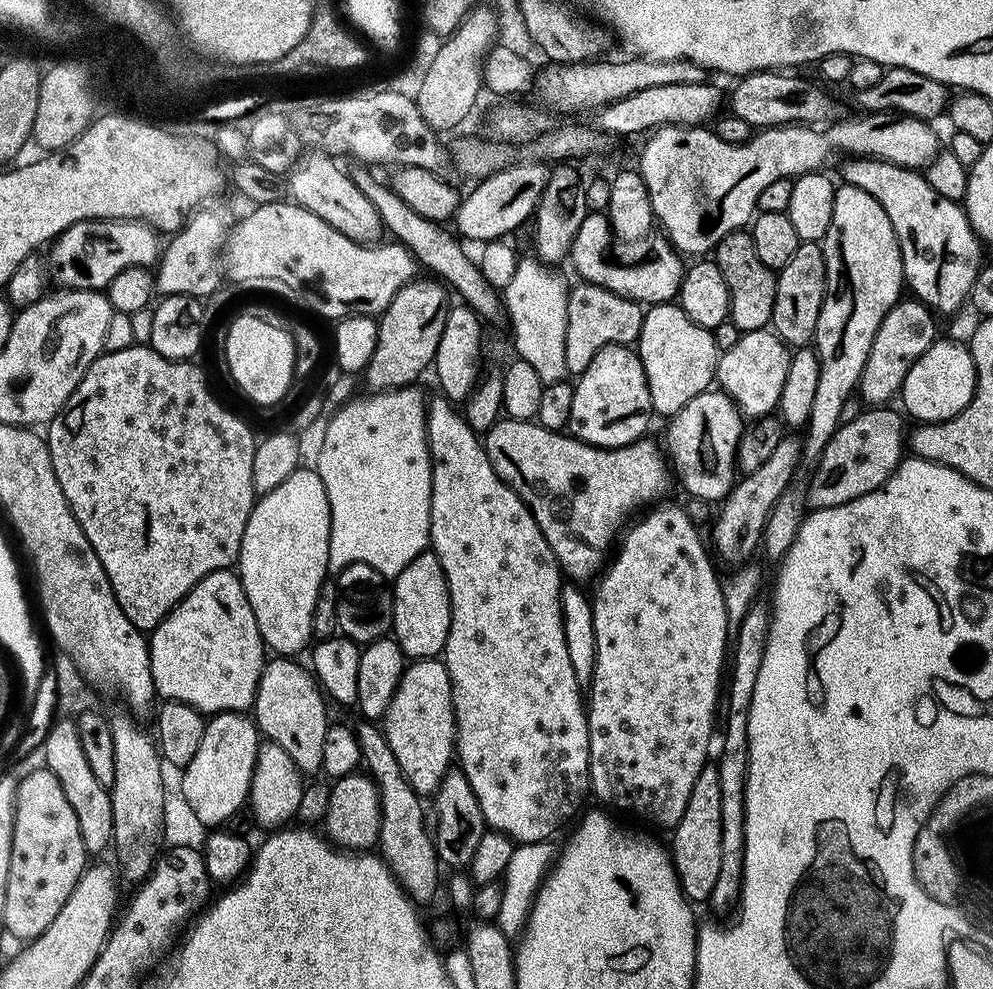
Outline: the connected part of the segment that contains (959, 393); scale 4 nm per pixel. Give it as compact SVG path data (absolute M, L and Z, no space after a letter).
M936 338L932 344L914 363L909 366L909 370L901 385L898 400L904 403L903 411L909 417L913 416L913 421L926 424L937 424L939 420L949 420L957 416L966 405L970 403L976 394L976 363L972 353L968 351L967 343L959 344L956 340L941 340Z

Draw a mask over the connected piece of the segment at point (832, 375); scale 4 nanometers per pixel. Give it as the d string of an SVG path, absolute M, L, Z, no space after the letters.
M847 182L837 187L832 228L834 236L836 232L837 238L840 239L840 260L844 263L844 276L848 279L848 297L845 298L841 308L825 307L816 323L814 351L820 361L820 377L818 386L814 390L814 402L808 415L806 431L803 433L804 440L801 439L800 442L800 460L802 464L804 462L808 466L815 465L820 458L820 451L840 427L842 417L845 415L844 403L847 402L848 395L859 385L861 372L871 352L880 323L888 312L899 305L896 303L900 300L900 291L905 291L906 288L902 254L898 246L898 238L894 234L894 226L890 226L890 218L886 218L886 210L882 210L880 203L870 194L866 194L866 190Z

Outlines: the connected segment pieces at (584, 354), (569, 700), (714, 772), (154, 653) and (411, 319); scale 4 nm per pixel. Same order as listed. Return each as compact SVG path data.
M603 283L580 284L577 288L575 285L568 293L565 369L569 373L579 374L590 366L598 350L611 344L631 345L639 337L641 319L642 308L637 301L610 291Z
M436 394L436 397L428 404L428 412L426 411L426 439L428 442L428 454L430 457L430 465L432 468L432 530L430 533L430 548L431 551L436 553L436 556L440 560L440 565L444 571L444 576L448 580L448 593L450 594L450 602L452 603L452 621L448 627L448 637L444 643L444 651L442 653L442 659L446 670L448 671L448 677L452 682L452 711L456 714L456 747L455 751L458 753L458 764L462 767L462 775L470 782L470 786L474 790L474 794L480 800L480 809L484 815L484 823L489 829L495 830L499 833L506 835L511 841L516 844L539 844L547 841L548 836L552 836L556 831L559 830L560 824L564 824L572 815L577 815L576 807L580 804L580 799L583 798L584 792L589 791L590 781L588 778L588 714L586 711L585 701L582 699L582 688L580 692L580 684L576 681L576 668L577 665L572 660L568 653L568 647L566 646L566 638L564 637L564 618L560 614L560 590L562 587L562 569L557 561L554 550L546 542L546 538L542 534L542 530L538 526L538 522L532 516L531 510L527 504L520 499L520 496L512 488L508 487L503 480L500 479L494 469L492 463L488 460L488 456L484 452L483 443L478 439L477 433L474 431L471 423L463 415L459 416L455 412L453 401L445 398L443 395Z
M705 765L695 780L687 808L672 830L670 855L684 896L698 904L709 899L721 869L721 786L719 769Z
M219 568L217 572L211 572L208 576L202 577L199 582L176 603L175 608L152 629L148 640L148 665L152 671L152 687L157 693L164 695L165 701L179 700L181 704L189 704L201 714L215 714L218 712L247 713L253 707L256 699L256 687L260 676L264 672L266 663L266 645L260 636L260 627L256 621L256 615L252 609L249 589L244 587L243 580L232 568Z
M413 279L404 287L397 288L396 293L388 301L387 308L378 317L376 349L368 367L362 373L363 379L368 379L368 384L372 387L369 389L401 390L400 388L406 387L407 384L414 383L427 368L429 371L430 365L436 359L438 338L442 336L444 325L441 316L445 307L445 285L435 279L420 279Z

